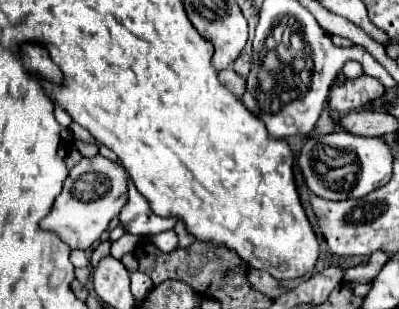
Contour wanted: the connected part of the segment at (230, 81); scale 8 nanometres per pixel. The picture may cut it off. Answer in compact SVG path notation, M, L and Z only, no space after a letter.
M225 69L219 73L219 81L223 87L227 87L235 97L241 97L241 93L245 91L245 81L233 71L233 69Z

